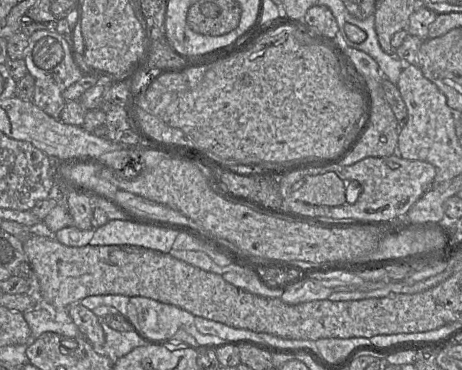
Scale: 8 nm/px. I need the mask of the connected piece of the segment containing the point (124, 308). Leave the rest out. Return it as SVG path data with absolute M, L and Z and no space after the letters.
M94 295L83 298L80 303L93 311L96 307L107 305L115 308L121 315L127 318L127 320L139 330L141 330L148 338L156 340L164 340L174 338L179 331L185 331L187 334L193 336L197 345L204 347L205 345L212 345L214 349L226 344L226 342L213 335L202 334L195 326L195 316L186 310L183 310L177 306L171 304L165 304L150 298L133 296L128 297L125 295Z

